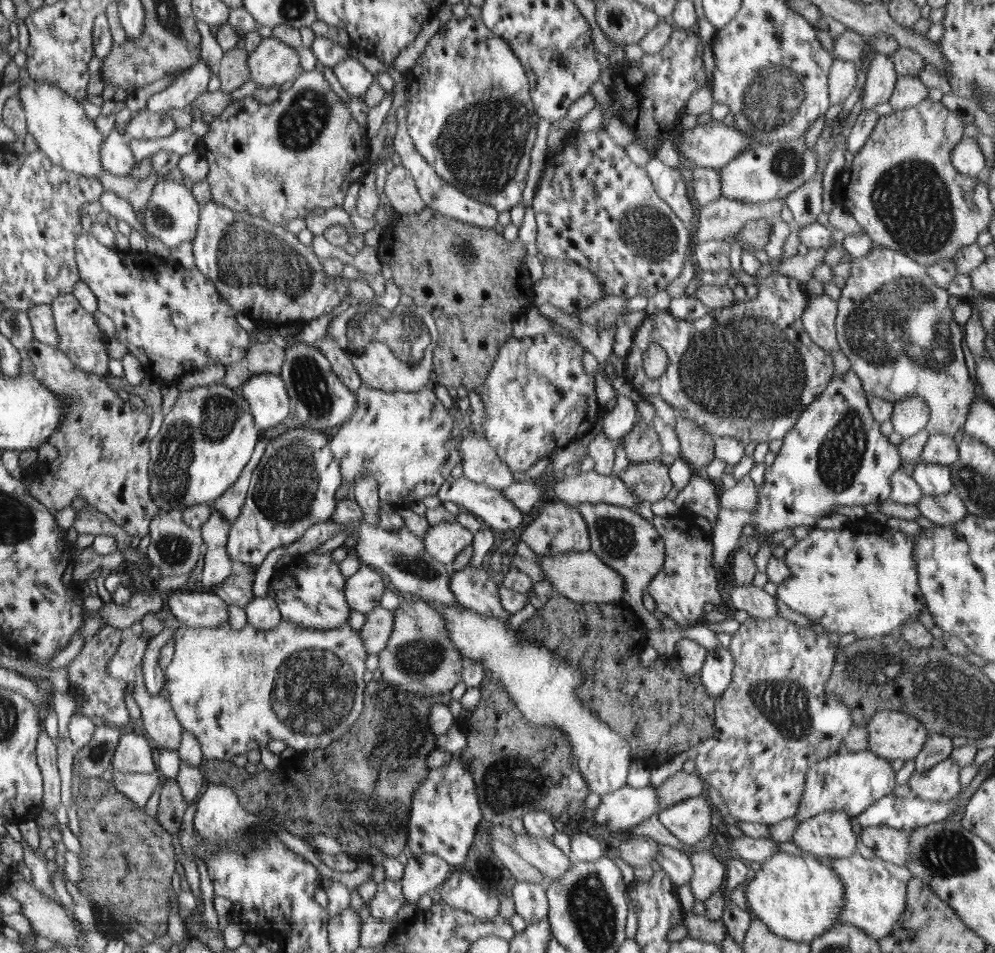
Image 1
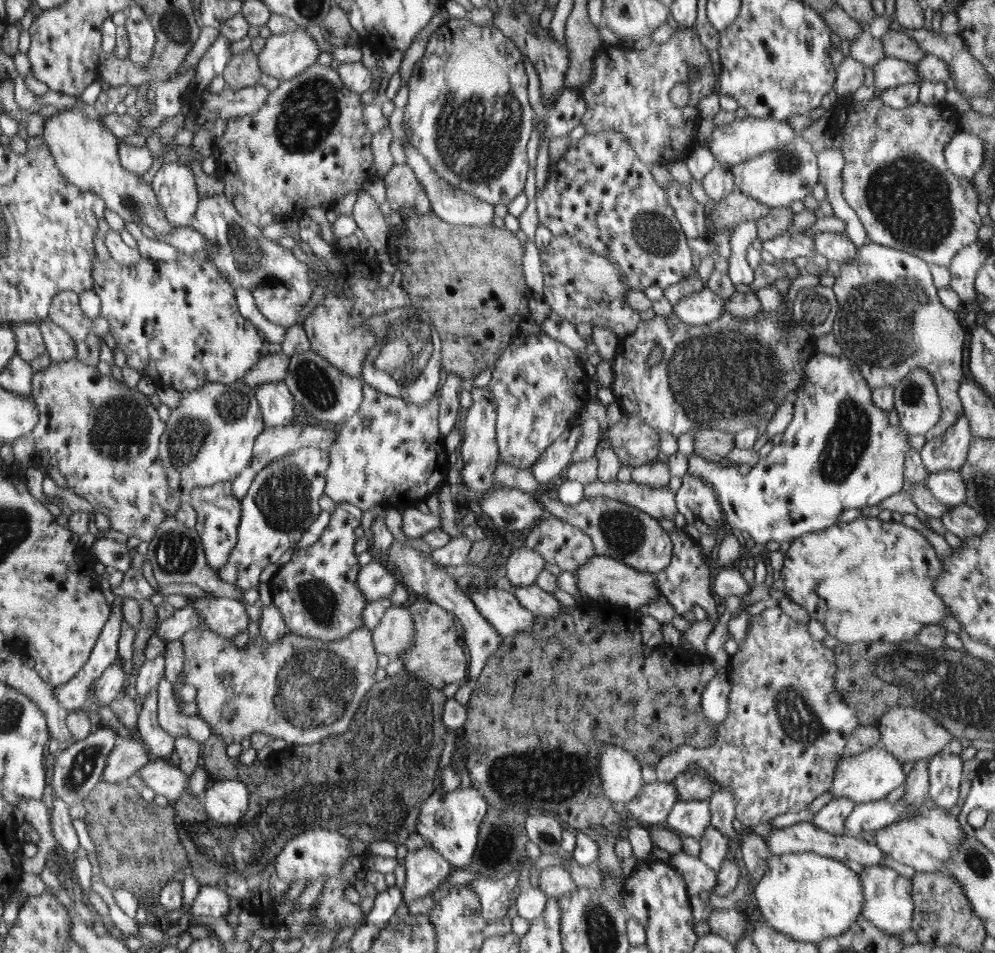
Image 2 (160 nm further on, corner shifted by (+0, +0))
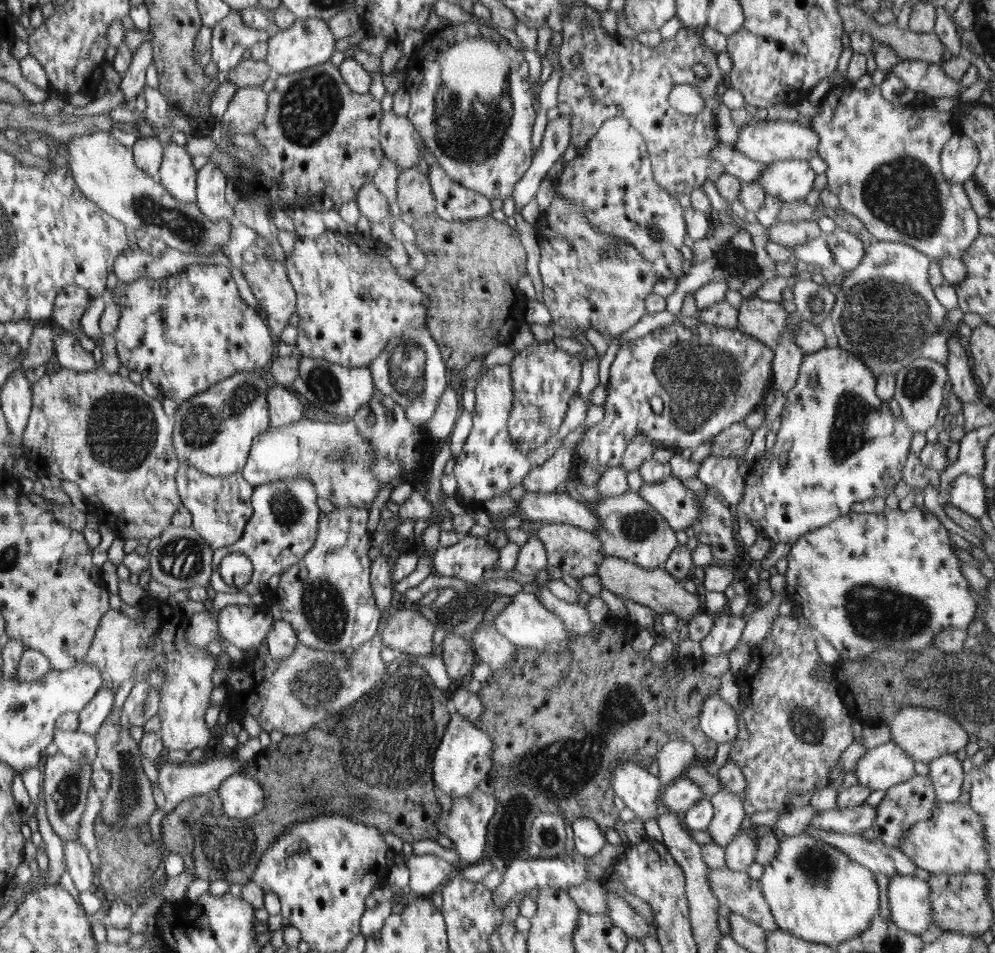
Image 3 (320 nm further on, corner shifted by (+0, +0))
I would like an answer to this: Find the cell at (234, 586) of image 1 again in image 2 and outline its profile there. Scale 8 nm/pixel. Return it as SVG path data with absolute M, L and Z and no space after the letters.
M175 517L167 518L157 529L157 534L149 541L147 561L152 565L154 578L158 584L196 584L206 593L215 597L238 599L243 603L237 586L224 582L217 572L208 564L203 551L200 535L194 528L188 528Z

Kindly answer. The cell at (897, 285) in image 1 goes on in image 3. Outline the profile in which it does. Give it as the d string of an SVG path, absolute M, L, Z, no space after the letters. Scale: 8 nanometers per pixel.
M873 241L866 250L860 265L849 271L849 276L842 282L840 292L836 292L835 305L831 319L834 323L835 336L840 348L851 352L875 374L896 374L914 358L933 358L945 367L949 338L954 336L952 329L946 325L948 310L936 298L933 286L929 281L931 260L922 252L902 242Z

